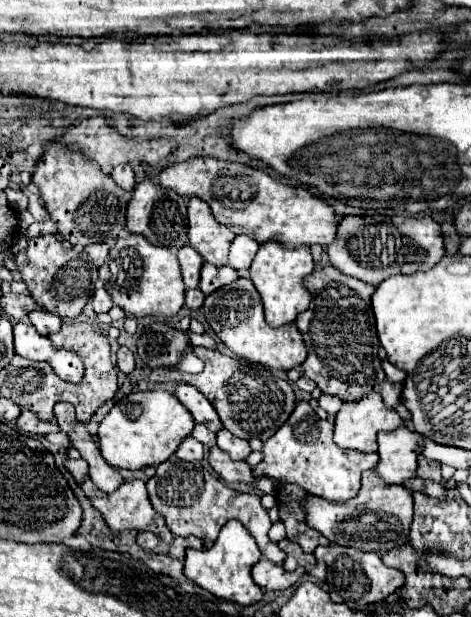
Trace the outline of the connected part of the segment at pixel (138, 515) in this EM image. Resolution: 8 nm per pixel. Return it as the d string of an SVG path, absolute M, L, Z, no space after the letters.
M80 458L80 460L66 460L64 466L66 466L66 468L70 470L70 474L80 482L80 488L84 490L86 498L88 498L88 500L92 502L92 506L104 516L106 524L108 524L112 530L116 530L116 532L124 532L124 530L138 530L138 532L144 532L144 530L148 530L150 522L156 518L156 510L152 508L152 504L150 504L150 500L148 500L148 492L146 492L146 486L144 486L142 480L124 482L116 492L106 494L106 492L98 490L98 488L92 484L92 480L90 480L90 476L88 476L88 466L86 466L86 462L84 462L82 458Z

